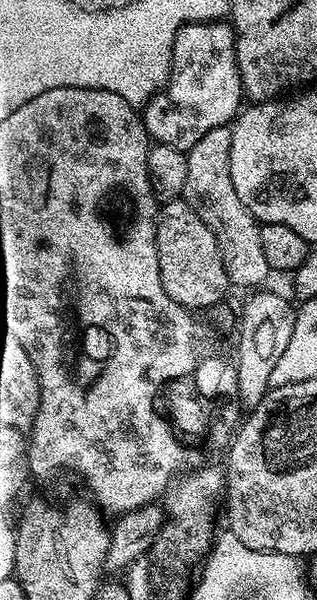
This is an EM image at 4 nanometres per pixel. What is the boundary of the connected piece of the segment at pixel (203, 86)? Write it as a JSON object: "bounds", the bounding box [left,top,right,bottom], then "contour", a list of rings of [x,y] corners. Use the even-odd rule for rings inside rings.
{"bounds":[149,22,244,150],"contour":[[[212,22],[187,25],[187,61],[178,65],[177,73],[165,92],[167,101],[163,108],[156,110],[155,117],[150,117],[149,120],[149,131],[158,143],[172,144],[180,150],[190,150],[211,130],[228,127],[244,107],[242,77],[235,70],[223,72],[223,52],[230,48],[232,51],[233,48],[233,28],[228,24]]]}

